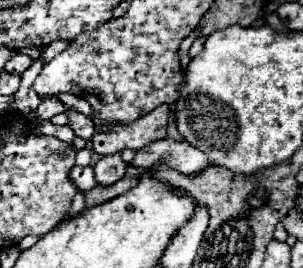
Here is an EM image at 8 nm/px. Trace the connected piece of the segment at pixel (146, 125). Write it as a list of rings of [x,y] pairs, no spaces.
[[[167,104],[155,108],[153,112],[145,114],[141,120],[135,120],[127,126],[111,128],[109,132],[95,132],[91,138],[93,150],[101,156],[123,152],[125,148],[141,150],[143,146],[167,138],[167,126],[169,126],[169,114],[171,108]]]

